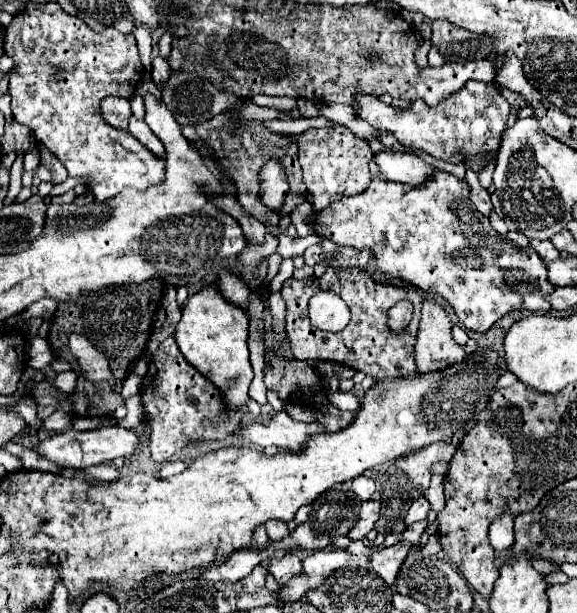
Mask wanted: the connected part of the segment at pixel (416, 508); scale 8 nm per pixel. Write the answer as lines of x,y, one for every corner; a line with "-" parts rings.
419,497
417,501
411,503
411,507
409,507
409,511
407,511
405,519
403,519
405,525
409,527
409,525
413,525
415,521
425,519
425,517
427,517
427,511
429,511
429,501
427,501
425,497

